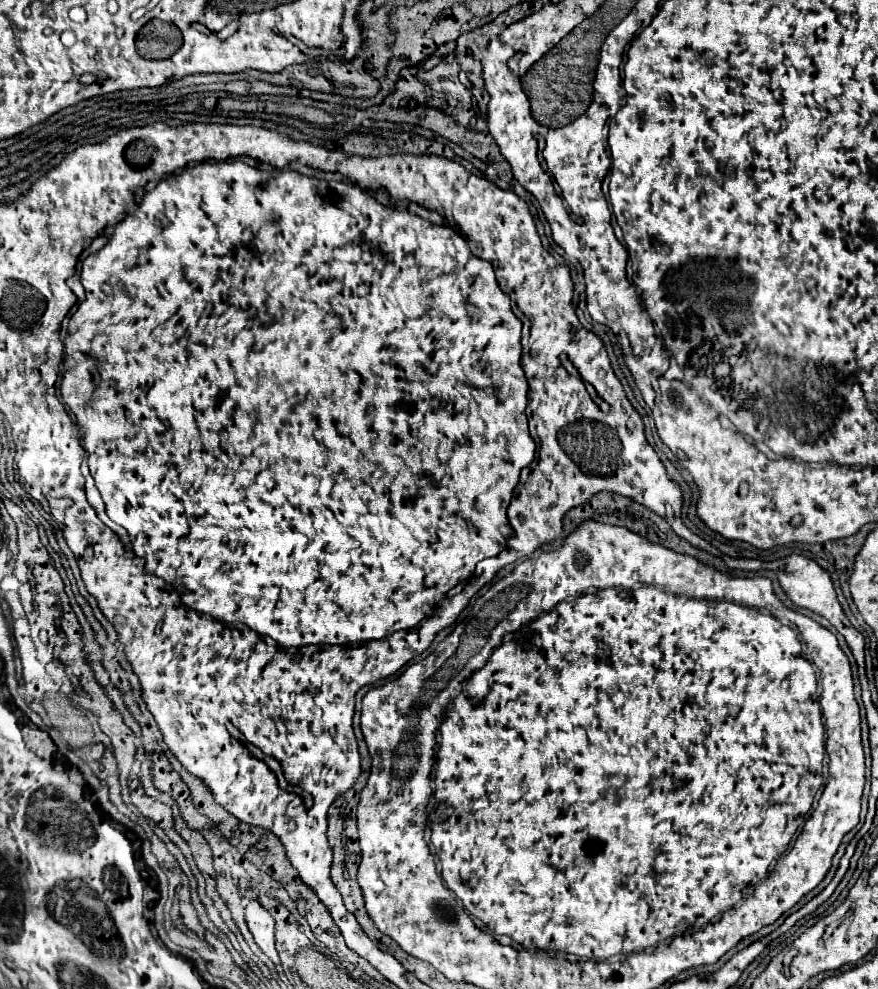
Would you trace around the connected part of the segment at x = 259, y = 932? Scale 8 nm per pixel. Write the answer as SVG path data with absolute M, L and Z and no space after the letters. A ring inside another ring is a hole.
M253 900L253 902L249 902L245 906L245 922L247 922L249 932L253 934L255 944L279 968L279 956L277 956L275 938L273 938L273 934L275 934L275 920L271 918L271 914L265 908L261 908L261 904L257 900Z

